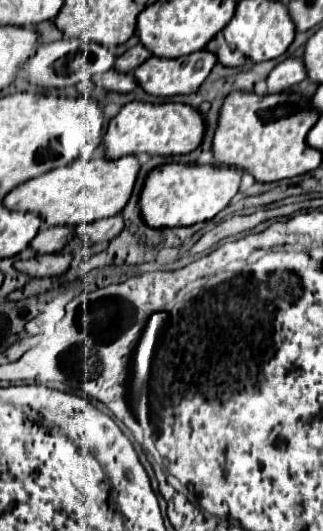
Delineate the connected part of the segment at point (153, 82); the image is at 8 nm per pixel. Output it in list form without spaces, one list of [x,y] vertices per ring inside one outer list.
[[[205,49],[195,51],[191,55],[185,55],[185,57],[179,57],[179,59],[157,59],[157,57],[151,57],[149,61],[141,63],[133,71],[133,77],[137,79],[137,85],[149,95],[157,95],[157,97],[187,95],[187,93],[193,93],[193,91],[199,89],[199,85],[205,81],[205,77],[209,75],[209,71],[213,69],[215,63],[217,63],[215,55],[205,51]]]

